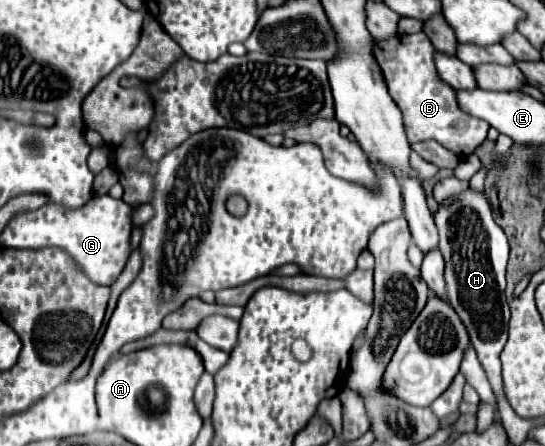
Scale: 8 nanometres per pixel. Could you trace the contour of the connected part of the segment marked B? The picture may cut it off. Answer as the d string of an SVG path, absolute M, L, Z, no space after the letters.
M423 31L415 35L391 37L391 41L375 41L373 53L387 81L389 95L403 113L403 125L409 143L435 139L445 149L457 153L459 157L465 157L485 141L489 131L487 121L459 109L455 89L443 83L435 73L435 47Z

